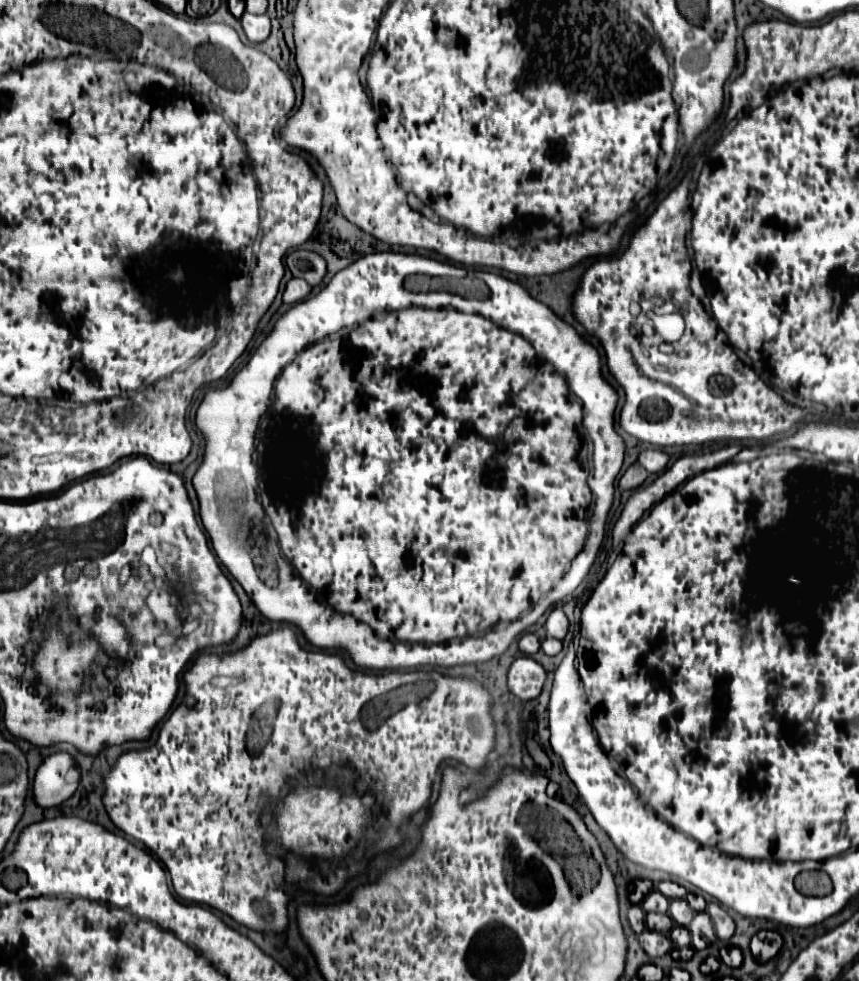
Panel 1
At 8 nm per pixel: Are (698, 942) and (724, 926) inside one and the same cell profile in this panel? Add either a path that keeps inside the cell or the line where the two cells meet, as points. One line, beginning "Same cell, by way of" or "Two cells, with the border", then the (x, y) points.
Two cells, with the border (705, 911), (711, 917), (718, 941)

